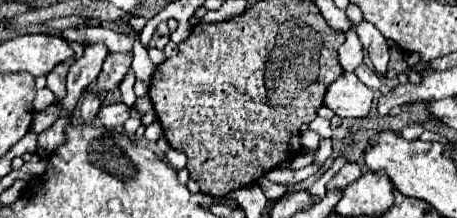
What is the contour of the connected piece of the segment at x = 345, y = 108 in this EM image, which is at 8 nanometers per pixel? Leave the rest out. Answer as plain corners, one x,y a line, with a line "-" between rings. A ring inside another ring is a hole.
343,73
325,95
325,105
339,117
367,117
373,103
373,91
363,85
355,73

